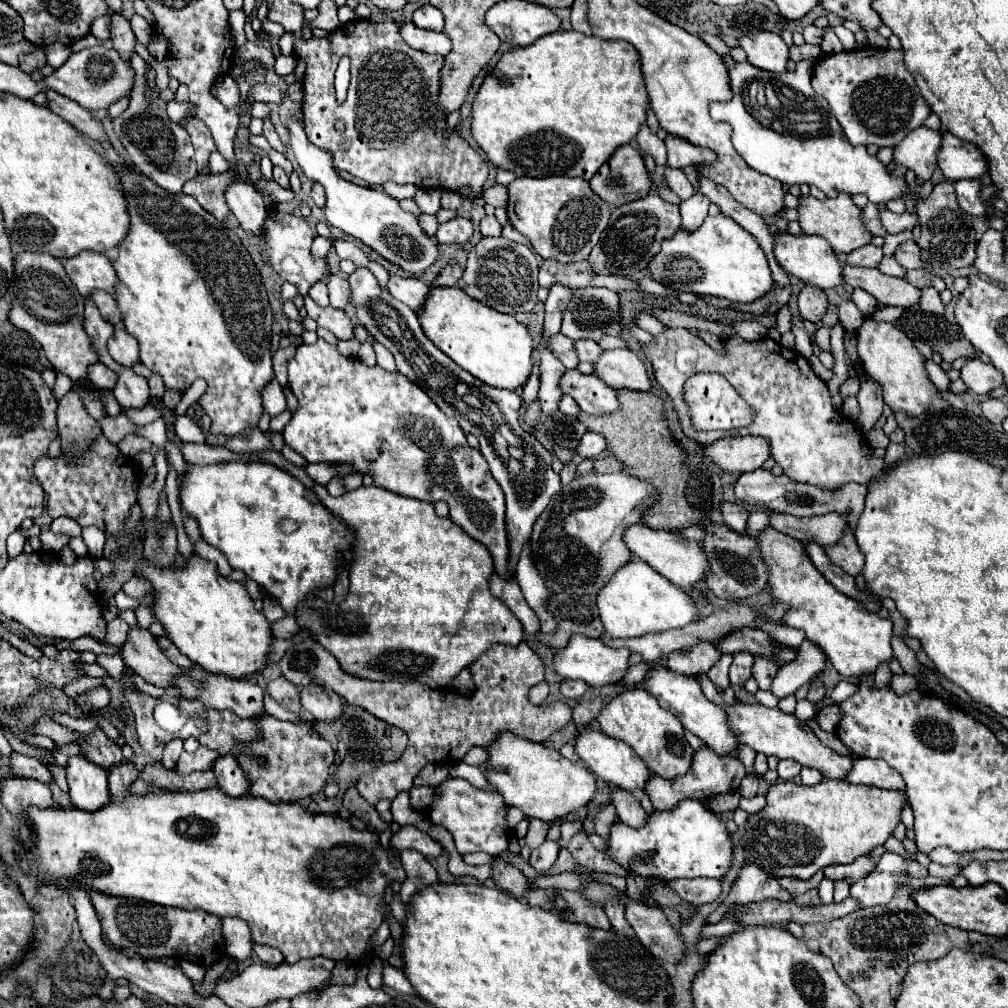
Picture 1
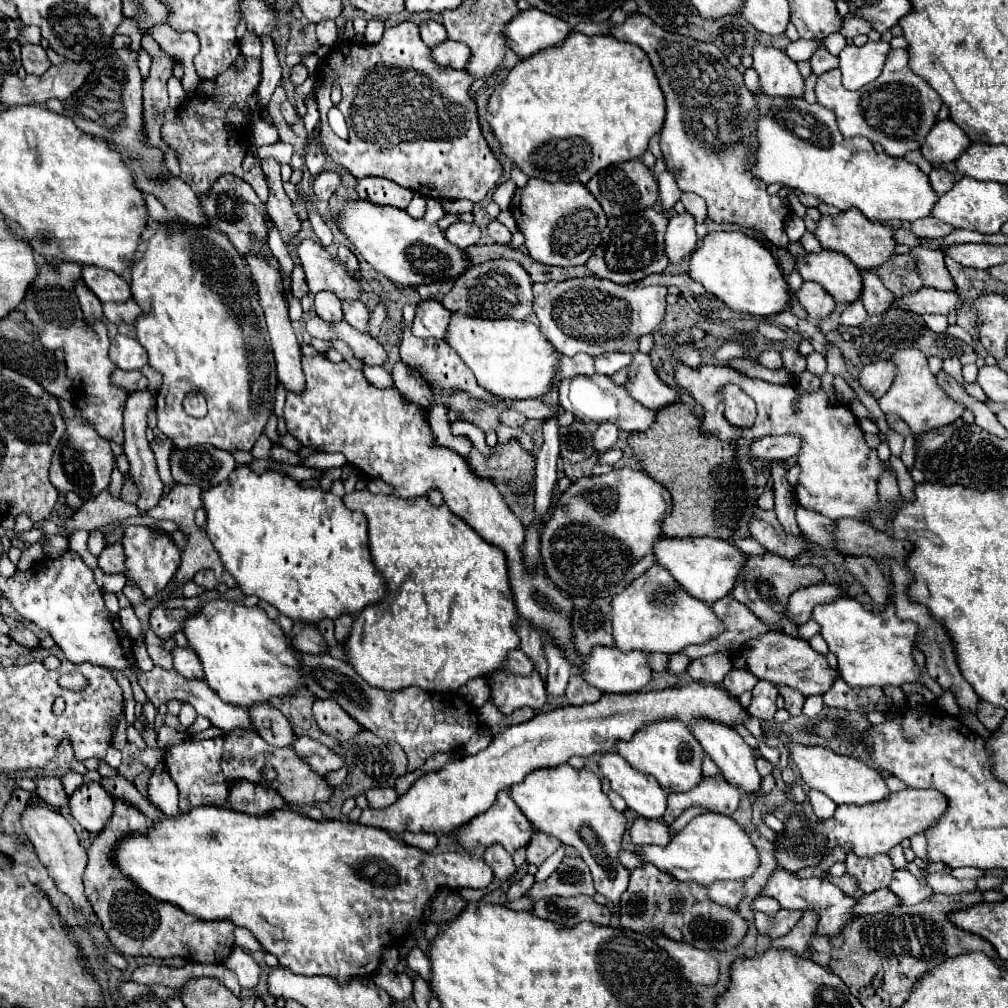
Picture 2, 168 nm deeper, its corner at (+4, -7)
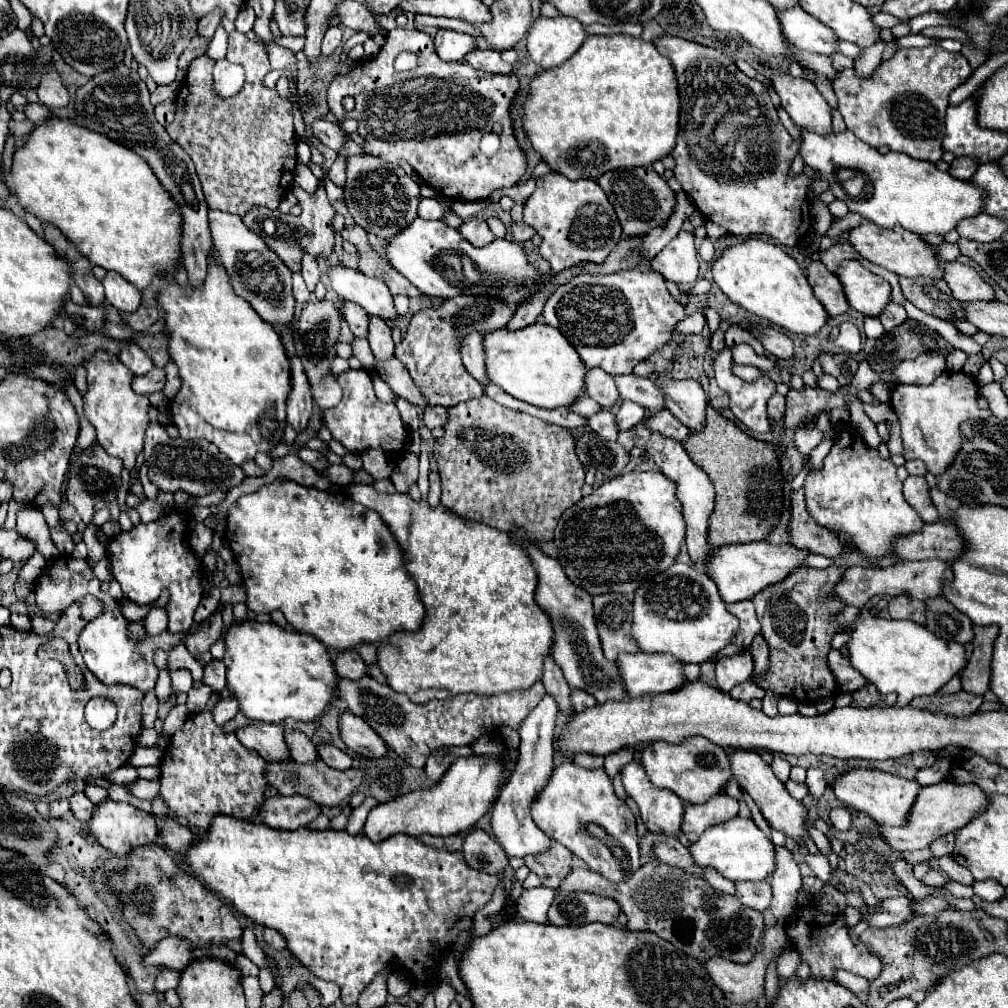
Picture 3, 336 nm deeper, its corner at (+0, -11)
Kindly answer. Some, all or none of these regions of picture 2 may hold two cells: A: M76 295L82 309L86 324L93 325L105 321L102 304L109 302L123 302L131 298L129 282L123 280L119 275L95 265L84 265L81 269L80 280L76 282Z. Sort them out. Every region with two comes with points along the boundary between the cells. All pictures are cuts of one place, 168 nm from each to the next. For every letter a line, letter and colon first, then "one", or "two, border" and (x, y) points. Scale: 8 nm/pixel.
A: two, border (80, 279), (90, 291), (102, 303)

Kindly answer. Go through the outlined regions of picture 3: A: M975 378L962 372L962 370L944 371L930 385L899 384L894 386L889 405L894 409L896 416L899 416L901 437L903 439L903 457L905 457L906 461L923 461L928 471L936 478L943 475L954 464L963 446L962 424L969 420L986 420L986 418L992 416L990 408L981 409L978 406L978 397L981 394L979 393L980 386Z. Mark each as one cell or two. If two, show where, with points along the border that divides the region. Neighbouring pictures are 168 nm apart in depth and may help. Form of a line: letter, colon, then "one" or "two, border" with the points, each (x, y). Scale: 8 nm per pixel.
A: one

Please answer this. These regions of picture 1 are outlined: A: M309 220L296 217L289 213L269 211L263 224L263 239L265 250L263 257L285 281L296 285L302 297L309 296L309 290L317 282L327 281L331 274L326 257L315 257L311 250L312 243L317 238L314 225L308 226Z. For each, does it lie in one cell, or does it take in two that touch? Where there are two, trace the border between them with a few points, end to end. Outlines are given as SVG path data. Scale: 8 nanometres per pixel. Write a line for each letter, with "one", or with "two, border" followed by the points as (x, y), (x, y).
A: one

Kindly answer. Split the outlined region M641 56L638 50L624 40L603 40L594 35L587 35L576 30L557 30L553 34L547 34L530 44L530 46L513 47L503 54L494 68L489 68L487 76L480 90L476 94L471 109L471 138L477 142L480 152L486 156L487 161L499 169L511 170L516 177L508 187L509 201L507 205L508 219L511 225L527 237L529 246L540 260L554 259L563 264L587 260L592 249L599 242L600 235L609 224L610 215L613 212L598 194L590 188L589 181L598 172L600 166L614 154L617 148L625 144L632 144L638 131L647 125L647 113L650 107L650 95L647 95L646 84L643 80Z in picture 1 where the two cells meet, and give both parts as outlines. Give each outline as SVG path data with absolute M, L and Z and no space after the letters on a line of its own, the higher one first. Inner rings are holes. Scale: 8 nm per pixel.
M557 30L547 34L530 44L530 46L513 47L503 54L494 68L489 68L487 76L480 90L476 94L471 109L471 138L477 142L480 152L486 156L487 161L499 169L511 170L517 176L530 176L545 178L547 176L581 177L590 181L598 172L600 166L614 154L617 148L625 144L632 144L638 131L647 125L647 113L650 107L650 95L647 95L646 84L643 80L641 56L638 50L624 40L603 40L594 35L587 35L576 30Z
M517 176L507 187L509 222L530 240L529 246L540 260L554 259L563 264L587 260L613 212L611 206L593 192L589 181L581 177Z

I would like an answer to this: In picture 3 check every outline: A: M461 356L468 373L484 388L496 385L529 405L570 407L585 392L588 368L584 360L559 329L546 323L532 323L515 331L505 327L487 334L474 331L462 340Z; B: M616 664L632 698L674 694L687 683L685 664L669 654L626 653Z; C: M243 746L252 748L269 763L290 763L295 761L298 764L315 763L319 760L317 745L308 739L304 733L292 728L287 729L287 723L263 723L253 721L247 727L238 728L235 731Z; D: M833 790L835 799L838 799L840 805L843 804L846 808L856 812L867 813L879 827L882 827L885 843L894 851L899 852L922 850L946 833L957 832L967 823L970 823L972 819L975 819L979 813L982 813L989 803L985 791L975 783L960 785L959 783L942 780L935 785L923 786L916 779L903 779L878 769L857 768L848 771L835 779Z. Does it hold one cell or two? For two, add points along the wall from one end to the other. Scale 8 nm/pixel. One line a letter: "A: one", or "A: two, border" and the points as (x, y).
A: two, border (483, 334), (482, 345), (486, 374), (491, 383)
B: one
C: two, border (286, 728), (284, 739), (293, 760)
D: two, border (923, 786), (917, 792), (915, 801), (909, 810), (906, 824), (899, 827), (882, 827)

